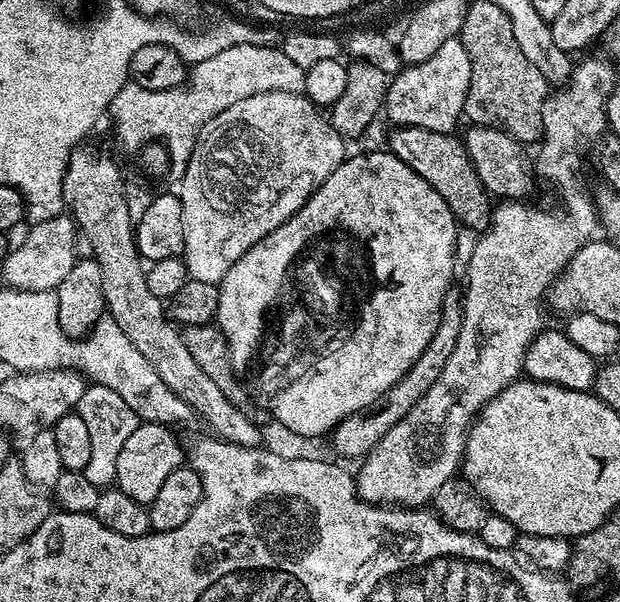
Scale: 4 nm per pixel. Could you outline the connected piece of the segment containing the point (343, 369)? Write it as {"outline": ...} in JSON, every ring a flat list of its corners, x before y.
{"outline":[[381,149,381,151,372,151,369,155,356,155,353,159,352,156,345,158,344,162,338,165,338,169,334,169,334,173,330,173,330,177,326,177,326,181,321,187,312,192,312,196,302,205,302,209,298,209,298,213,275,224,265,234,262,241,255,243,245,255,238,257,238,261,234,261,234,265,230,265,226,277,218,284,220,292,218,293,218,309,214,323,226,337,232,367,244,367,244,363,248,363,248,355,252,355,252,346,256,344,256,335,260,335,260,311,264,311,264,307,268,307,268,299,272,299,276,287,280,287,280,275,284,275,284,267,288,264,288,259,292,259,292,255,296,255,296,251,300,247,308,247,308,243,316,243,316,239,324,239,324,235,332,235,332,239,340,239,340,251,344,251,344,255,360,255,360,247,368,247,368,251,364,251,364,255,372,255,372,275,379,277,380,287,376,287,376,295,372,295,372,303,368,303,368,307,364,307,364,323,360,323,360,331,356,331,356,339,352,339,352,343,348,343,348,347,344,347,344,351,340,351,337,355,332,355,332,359,324,359,324,363,320,363,318,377,314,381,314,385,310,385,310,393,304,394,304,399,298,404,298,409,280,409,275,412,275,415,277,421,286,430,293,431,296,435,327,436,346,417,367,412,373,405,379,404,389,389,412,368,414,361,418,361,418,357,422,357,422,349,426,349,426,345,430,345,430,337,434,337,434,329,438,329,442,301,446,297,448,288,454,283,452,274,456,271,456,230,458,230,456,218,453,217,452,210,448,208,446,201,442,201,438,189,434,189,426,181,422,181,422,177,418,177,418,173,414,173,414,169,410,169,410,165,406,165,406,161,398,161,398,157,394,157,391,151]]}

